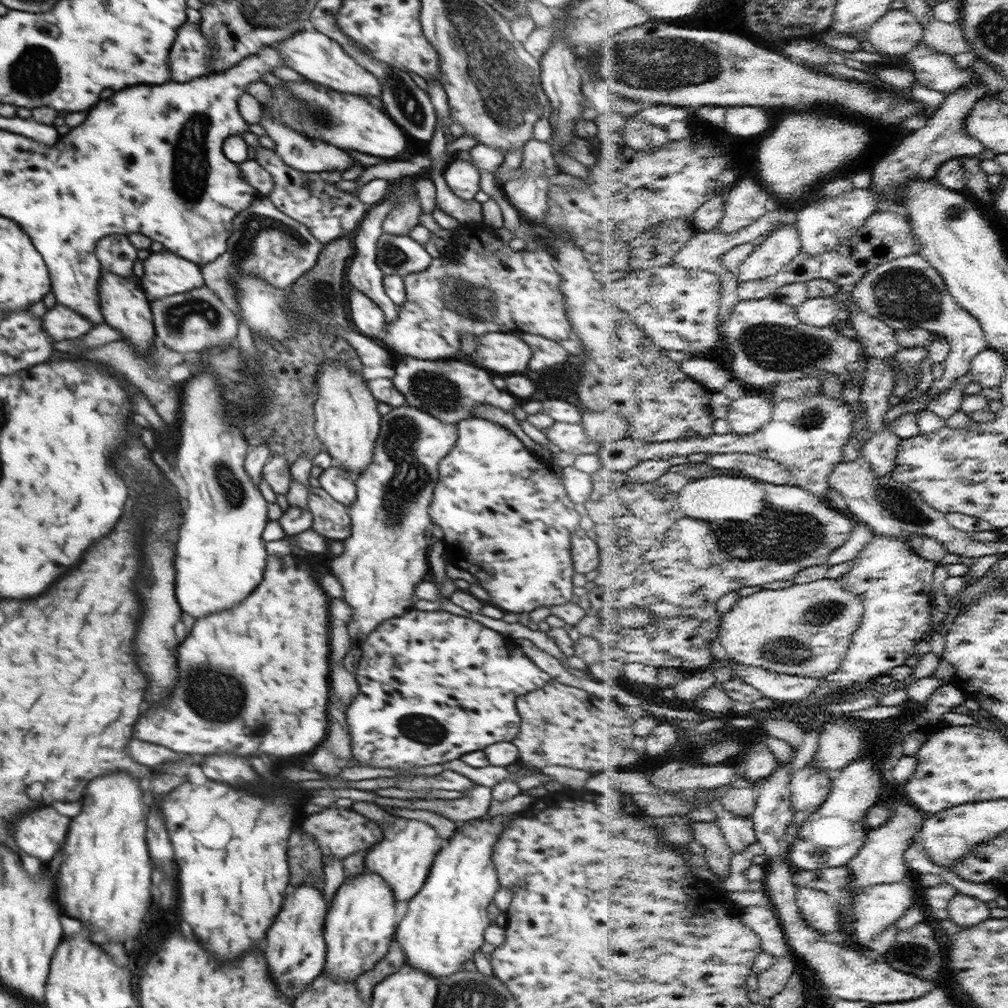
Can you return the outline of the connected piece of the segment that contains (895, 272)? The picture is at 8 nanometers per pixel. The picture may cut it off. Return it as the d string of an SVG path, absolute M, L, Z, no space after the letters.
M914 254L912 256L896 259L894 260L894 262L887 262L886 264L881 264L880 266L878 266L878 268L871 270L857 284L856 288L854 289L854 294L857 296L860 306L864 310L867 310L870 314L873 314L875 317L885 320L893 329L896 329L897 331L926 329L936 334L937 338L941 337L944 338L945 340L948 340L948 342L952 345L952 351L950 352L950 355L947 357L946 361L944 362L946 368L945 373L943 374L942 377L940 377L938 380L935 381L933 387L931 388L931 392L930 392L931 400L927 405L928 409L930 409L930 403L932 403L932 400L935 400L935 398L941 396L943 392L948 392L949 390L952 390L959 383L959 380L961 380L961 378L964 378L969 372L971 372L971 370L973 369L974 359L981 352L984 352L985 350L988 350L990 348L989 339L986 336L986 331L982 326L981 320L977 316L974 316L974 313L970 312L966 307L963 307L961 303L957 301L957 298L950 292L948 283L946 282L944 275L922 254Z

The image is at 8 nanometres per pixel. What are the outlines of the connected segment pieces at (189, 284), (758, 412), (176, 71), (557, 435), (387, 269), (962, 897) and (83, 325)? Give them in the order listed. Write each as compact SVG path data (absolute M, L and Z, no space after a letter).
M172 251L152 252L144 259L142 288L148 300L161 299L204 286L201 267Z
M748 390L744 396L734 400L727 420L733 431L740 436L756 435L762 427L774 421L775 404L771 397Z
M189 22L182 24L169 52L172 81L184 83L210 75L210 61L214 61L213 46L201 33L201 25Z
M555 422L546 430L546 437L560 451L574 455L597 454L597 448L600 448L600 442L590 441L586 437L581 423Z
M380 234L377 242L377 265L384 273L401 277L422 272L431 263L432 256L423 247L408 236L396 236L395 234Z
M959 892L950 903L950 916L962 928L974 927L992 919L992 908L976 896Z
M61 304L48 309L41 319L43 330L56 341L78 338L92 328L92 324L86 322L86 318L78 316L74 310Z

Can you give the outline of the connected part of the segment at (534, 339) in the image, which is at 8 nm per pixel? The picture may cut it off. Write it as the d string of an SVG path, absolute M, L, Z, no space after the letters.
M520 331L514 333L531 348L532 358L528 363L530 370L542 370L568 360L570 353L558 341Z

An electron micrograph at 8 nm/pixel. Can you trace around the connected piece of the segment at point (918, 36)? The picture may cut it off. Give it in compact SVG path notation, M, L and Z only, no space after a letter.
M907 8L893 10L868 30L869 40L883 56L906 56L925 40L926 26Z

